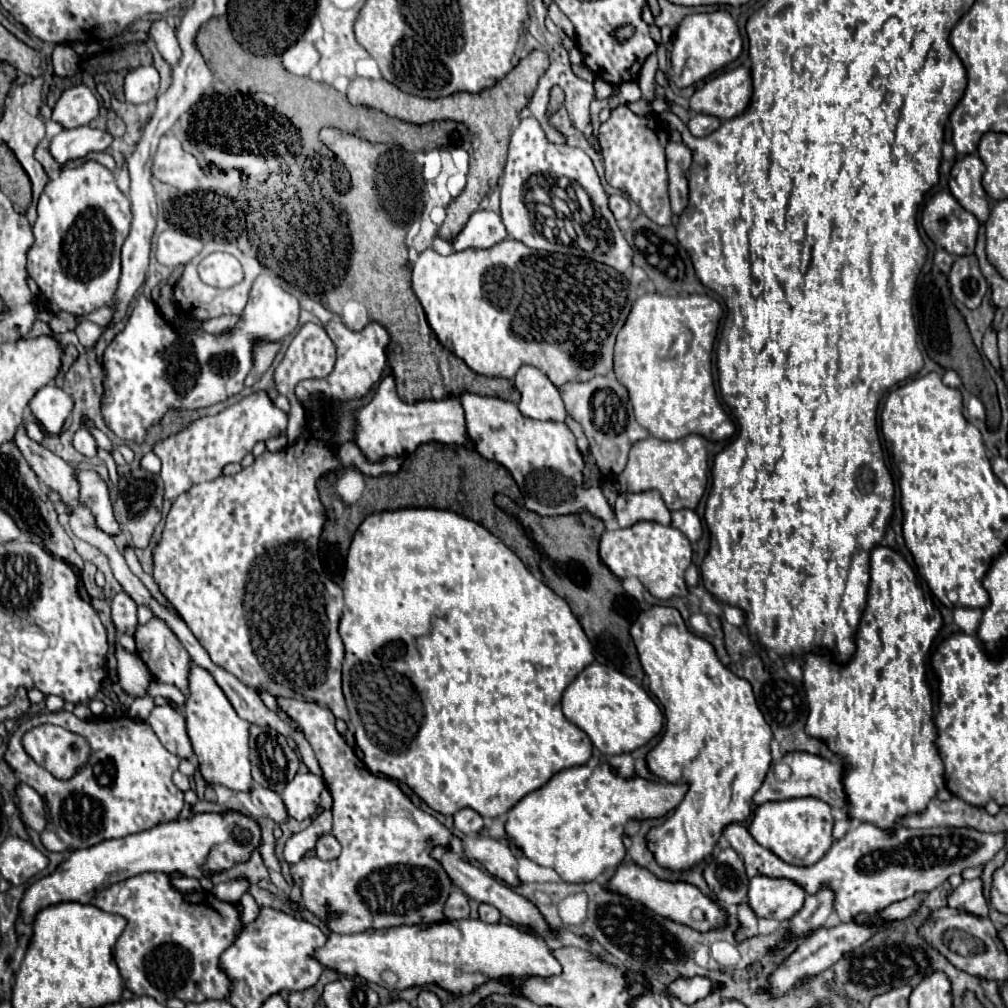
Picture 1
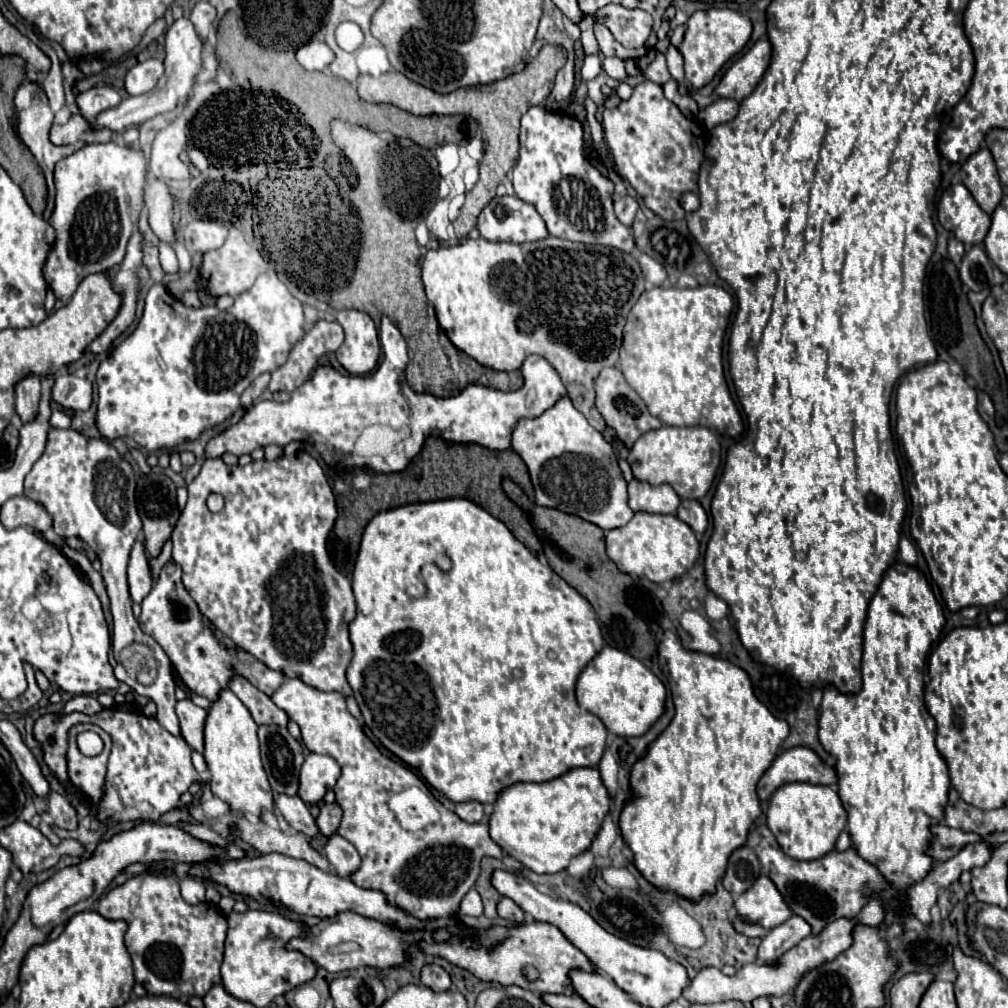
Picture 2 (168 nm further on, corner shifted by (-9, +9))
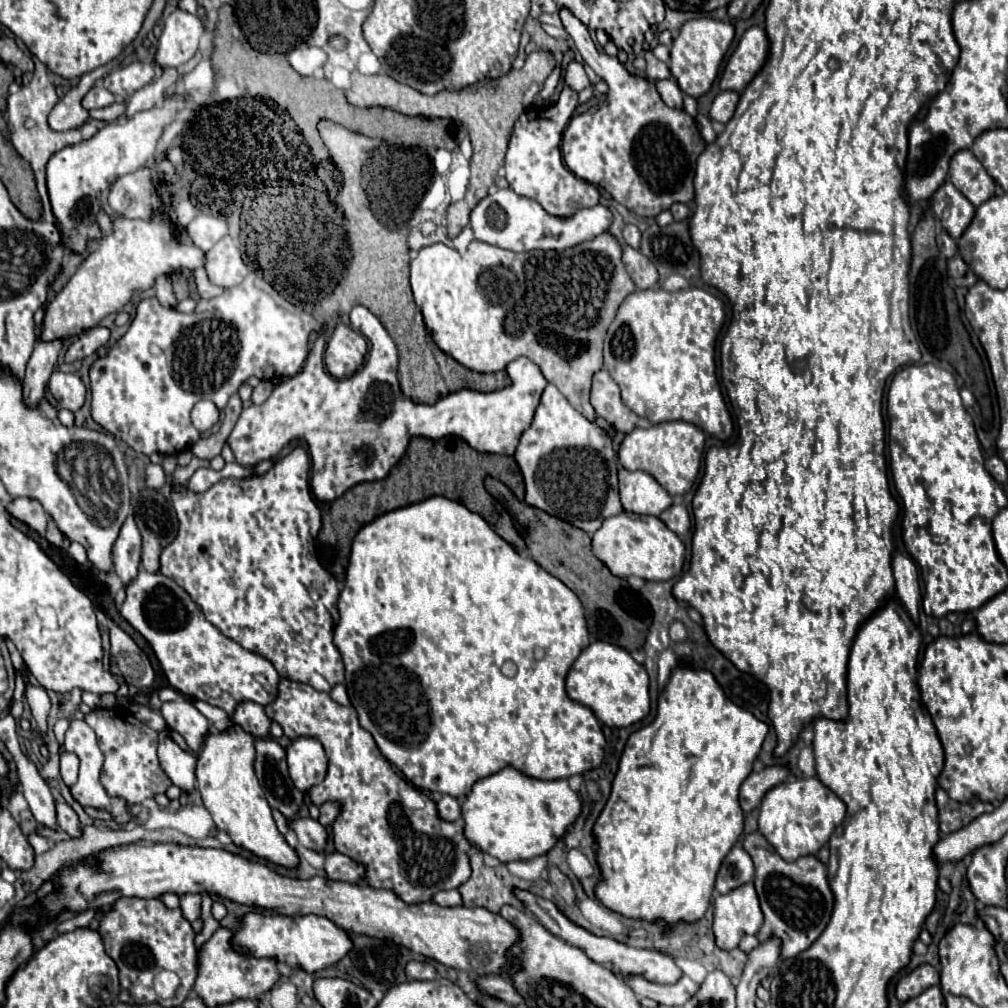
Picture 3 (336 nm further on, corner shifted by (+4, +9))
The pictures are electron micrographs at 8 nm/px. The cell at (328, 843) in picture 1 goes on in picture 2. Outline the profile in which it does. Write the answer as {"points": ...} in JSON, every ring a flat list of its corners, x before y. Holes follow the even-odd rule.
{"points":[[332,834,324,846,324,856,338,868,338,874,342,878,350,876,360,866,360,856,356,848,342,838,340,834]]}

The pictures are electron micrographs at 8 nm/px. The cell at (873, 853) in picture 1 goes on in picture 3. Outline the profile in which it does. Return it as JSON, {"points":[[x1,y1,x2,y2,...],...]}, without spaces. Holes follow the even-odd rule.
{"points":[[751,832,743,840,743,848,753,858,755,864,755,890,759,896,761,910,765,914,765,922,757,934,759,942,767,942,769,938,781,940,781,960,793,958,799,952,807,950,823,932,831,918,833,910,833,894,827,884,825,866,817,856,797,858,795,862,785,862,773,846,759,834]]}

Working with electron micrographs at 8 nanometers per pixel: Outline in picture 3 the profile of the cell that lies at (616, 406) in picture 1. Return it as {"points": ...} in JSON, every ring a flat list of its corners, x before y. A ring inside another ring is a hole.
{"points":[[603,368,593,376,593,390,591,390,591,402,597,412,597,416,605,418,609,424,613,424,621,432,631,432,633,428,649,428,651,422,645,418,639,418,635,412,631,412,621,396,619,386,609,376,609,372]]}

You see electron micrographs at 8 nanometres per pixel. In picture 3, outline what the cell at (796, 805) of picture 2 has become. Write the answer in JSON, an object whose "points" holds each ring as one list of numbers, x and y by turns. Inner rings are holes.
{"points":[[793,778,771,788,759,808,759,832,787,862,817,854,845,818,843,800,819,778]]}

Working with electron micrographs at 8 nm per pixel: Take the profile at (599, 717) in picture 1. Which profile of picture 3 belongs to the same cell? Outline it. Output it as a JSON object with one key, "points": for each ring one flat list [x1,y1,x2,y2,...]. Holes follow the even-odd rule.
{"points":[[609,642,589,644,567,674,567,694,585,706,589,706,595,716,611,726,631,726,633,722,649,714,649,676,641,664,637,664,631,654]]}

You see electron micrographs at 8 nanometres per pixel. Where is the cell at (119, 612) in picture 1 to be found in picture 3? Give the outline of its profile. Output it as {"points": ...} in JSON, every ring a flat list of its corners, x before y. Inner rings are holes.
{"points":[[129,514,121,526,121,532,111,550,111,560,115,574,125,584,137,576,137,568,141,562,141,534,133,514]]}

